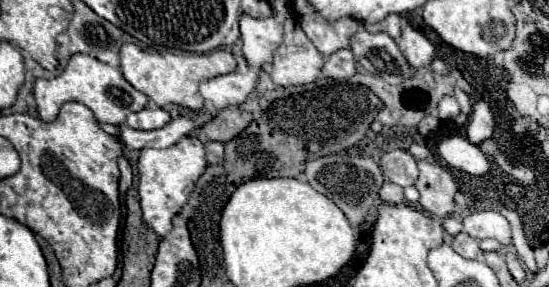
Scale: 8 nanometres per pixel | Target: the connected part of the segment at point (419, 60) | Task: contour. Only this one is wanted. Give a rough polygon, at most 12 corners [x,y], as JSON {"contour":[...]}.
{"contour":[[411,26],[403,30],[399,48],[413,68],[429,66],[431,44]]}

